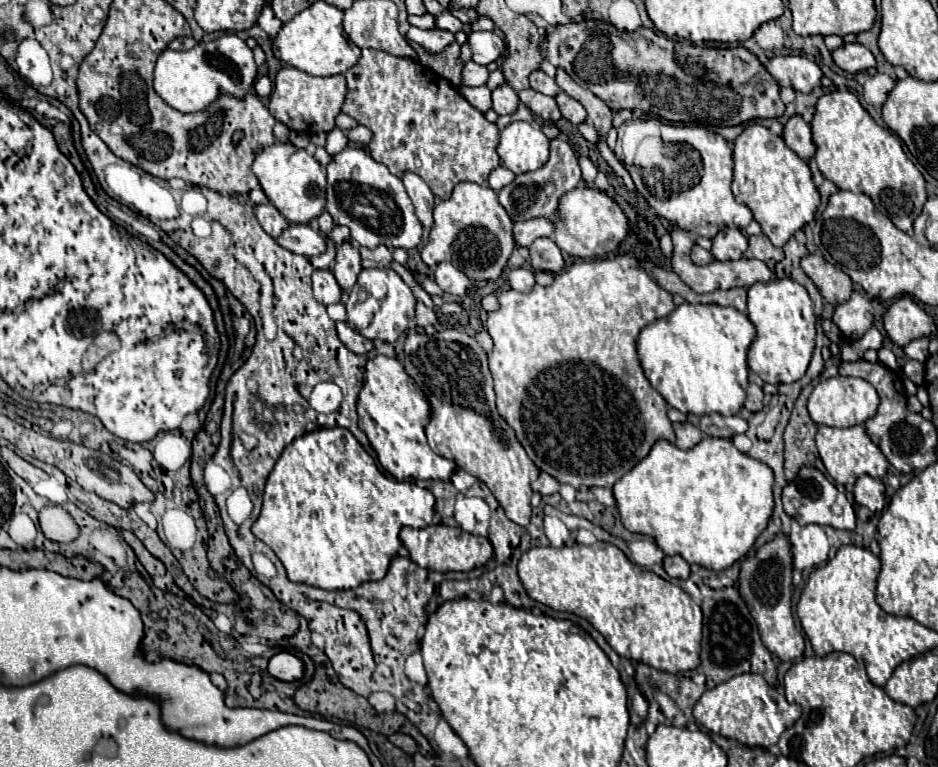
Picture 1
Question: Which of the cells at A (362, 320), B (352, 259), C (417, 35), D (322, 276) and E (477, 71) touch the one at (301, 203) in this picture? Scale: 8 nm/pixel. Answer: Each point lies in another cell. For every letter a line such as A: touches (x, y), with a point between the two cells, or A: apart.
A: apart
B: apart
C: apart
D: apart
E: apart

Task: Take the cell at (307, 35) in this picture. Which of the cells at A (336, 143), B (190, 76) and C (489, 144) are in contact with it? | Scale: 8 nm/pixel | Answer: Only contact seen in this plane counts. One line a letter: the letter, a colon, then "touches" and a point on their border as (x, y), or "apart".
A: apart
B: apart
C: touches (355, 63)

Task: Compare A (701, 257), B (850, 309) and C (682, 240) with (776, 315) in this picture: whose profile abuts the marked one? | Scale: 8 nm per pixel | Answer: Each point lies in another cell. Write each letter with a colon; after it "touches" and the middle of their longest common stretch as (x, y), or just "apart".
A: apart
B: apart
C: touches (761, 282)

